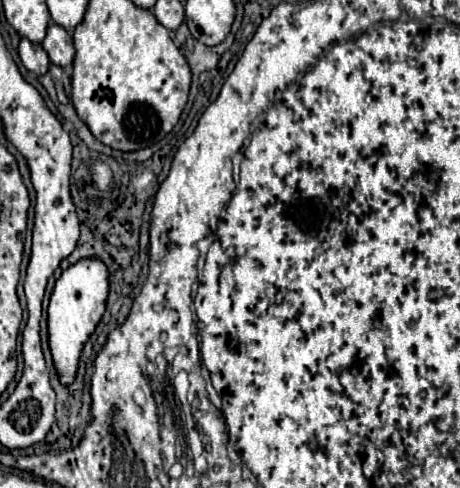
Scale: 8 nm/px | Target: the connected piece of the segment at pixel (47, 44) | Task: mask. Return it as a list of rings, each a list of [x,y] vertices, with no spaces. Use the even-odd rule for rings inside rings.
[[[49,24],[49,30],[47,30],[47,36],[41,44],[49,56],[49,60],[55,64],[55,66],[69,66],[75,58],[75,48],[73,48],[73,36],[63,30],[61,26],[57,24]]]

